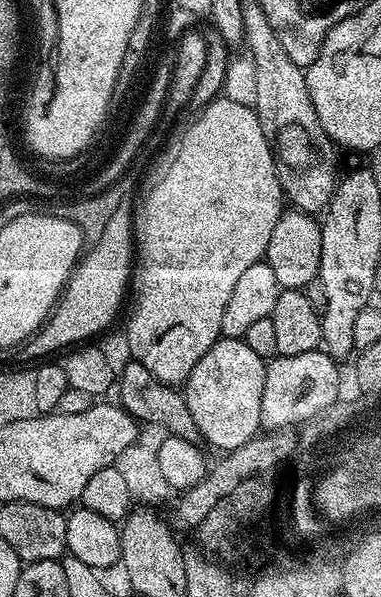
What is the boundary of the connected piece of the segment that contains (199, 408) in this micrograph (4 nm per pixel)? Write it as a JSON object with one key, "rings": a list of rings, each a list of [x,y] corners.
{"rings":[[[217,339],[207,353],[194,365],[190,377],[182,384],[182,394],[190,413],[194,416],[194,425],[198,425],[200,438],[212,447],[221,447],[227,453],[246,445],[261,430],[260,414],[262,413],[262,385],[266,361],[250,349],[243,339]]]}

